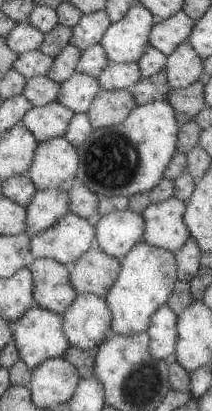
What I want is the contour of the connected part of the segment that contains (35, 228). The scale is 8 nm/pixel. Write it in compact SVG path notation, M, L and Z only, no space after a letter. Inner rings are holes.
M36 190L25 208L25 231L32 237L55 225L66 213L67 196L59 190Z

